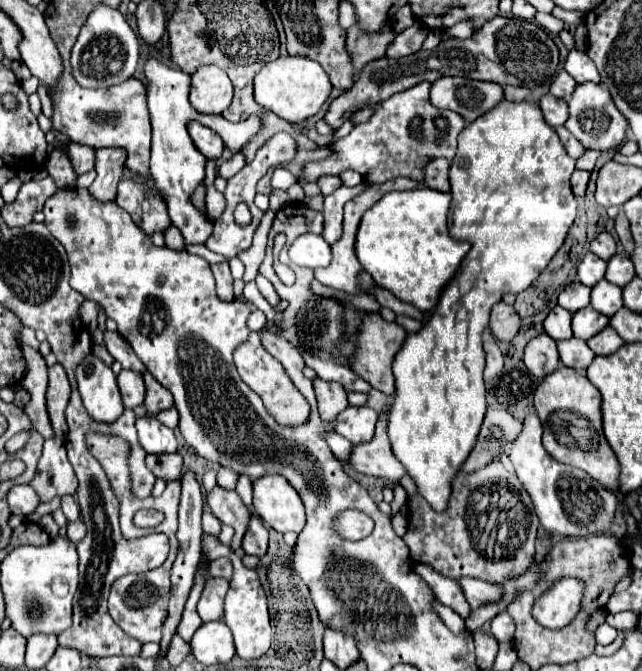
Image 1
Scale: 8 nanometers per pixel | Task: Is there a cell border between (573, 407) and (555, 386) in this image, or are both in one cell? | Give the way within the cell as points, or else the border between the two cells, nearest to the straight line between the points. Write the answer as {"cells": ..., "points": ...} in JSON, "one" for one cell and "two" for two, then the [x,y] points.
{"cells":"one","points":[[565,394]]}

